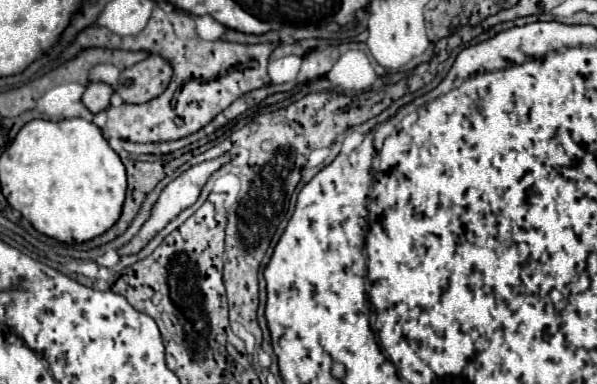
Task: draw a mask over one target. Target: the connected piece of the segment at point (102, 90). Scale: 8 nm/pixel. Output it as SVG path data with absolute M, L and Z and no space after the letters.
M89 82L83 94L83 104L89 108L89 112L97 114L109 108L109 98L113 94L113 88L105 82Z

